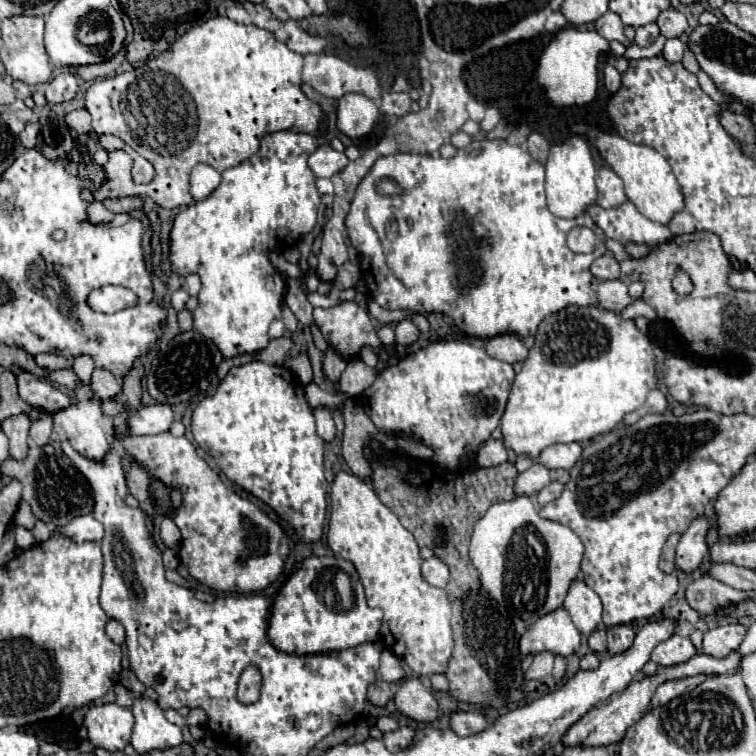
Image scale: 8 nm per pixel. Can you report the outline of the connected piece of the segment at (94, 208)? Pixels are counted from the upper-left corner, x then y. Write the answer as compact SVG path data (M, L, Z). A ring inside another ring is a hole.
M93 202L87 208L87 220L91 220L91 224L95 224L95 222L109 222L113 218L115 218L115 214L109 212L101 202Z

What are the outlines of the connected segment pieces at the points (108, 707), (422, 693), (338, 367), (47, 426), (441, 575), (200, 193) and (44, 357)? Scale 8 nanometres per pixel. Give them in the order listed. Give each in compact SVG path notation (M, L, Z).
M95 704L85 714L85 726L89 730L89 740L97 748L109 752L123 750L131 742L133 714L131 708L119 704Z
M419 678L403 680L399 692L395 694L395 704L397 712L417 722L433 722L439 710L435 696L429 690L425 690Z
M329 348L327 354L325 354L325 360L323 360L323 372L327 374L327 378L331 382L337 382L339 376L341 376L341 372L345 370L345 366L347 366L345 360L333 348Z
M43 416L43 418L35 420L33 426L31 426L31 438L33 438L33 442L39 444L39 446L49 442L51 432L53 432L53 420L51 420L51 416Z
M437 556L423 560L421 574L431 586L437 586L437 588L445 588L447 580L449 580L449 568Z
M197 164L191 172L191 194L195 201L205 200L221 182L221 174L210 166Z
M39 354L39 356L35 356L35 360L37 360L37 364L39 364L39 366L45 366L45 368L49 368L49 370L69 368L67 358L57 356L57 354Z

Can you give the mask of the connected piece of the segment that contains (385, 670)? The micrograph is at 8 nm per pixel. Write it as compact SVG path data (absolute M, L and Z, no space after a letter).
M383 652L381 656L381 670L379 670L379 676L387 682L397 682L405 676L405 670L401 666L401 660L393 654L393 652Z

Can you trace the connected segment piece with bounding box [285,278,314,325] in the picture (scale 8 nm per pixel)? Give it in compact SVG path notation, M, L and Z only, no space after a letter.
M287 280L287 288L285 288L285 302L290 310L296 316L299 322L304 325L310 325L314 322L314 307L305 298L305 294L301 292L301 286L297 280Z

